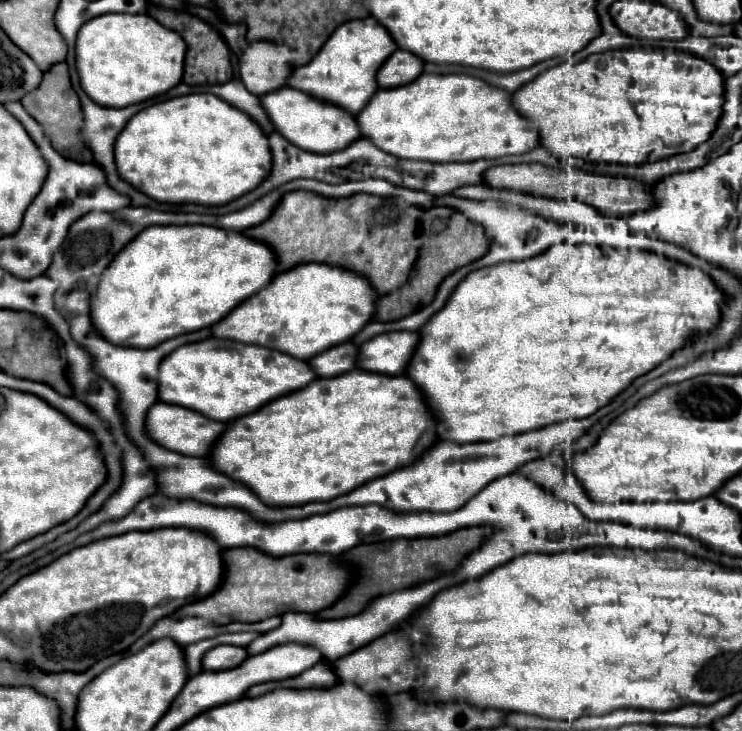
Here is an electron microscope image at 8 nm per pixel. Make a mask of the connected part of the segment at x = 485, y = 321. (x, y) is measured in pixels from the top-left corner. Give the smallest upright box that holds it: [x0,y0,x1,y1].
[405,243,723,443]

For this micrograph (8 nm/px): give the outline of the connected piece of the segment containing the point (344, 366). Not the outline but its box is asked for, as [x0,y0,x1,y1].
[309,343,357,377]

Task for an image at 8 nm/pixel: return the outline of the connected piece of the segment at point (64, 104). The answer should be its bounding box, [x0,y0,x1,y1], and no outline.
[21,63,91,163]

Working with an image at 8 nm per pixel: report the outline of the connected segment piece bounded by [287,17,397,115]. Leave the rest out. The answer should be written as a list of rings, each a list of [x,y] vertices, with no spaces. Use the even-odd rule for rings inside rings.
[[[371,17],[355,19],[339,25],[333,31],[333,35],[327,39],[327,43],[319,49],[319,53],[307,65],[297,67],[291,73],[287,85],[303,93],[309,93],[311,97],[323,103],[337,105],[351,115],[359,113],[359,109],[363,109],[369,97],[377,91],[377,83],[375,83],[377,69],[397,49],[391,35],[385,33],[383,29],[385,27],[381,27]]]

